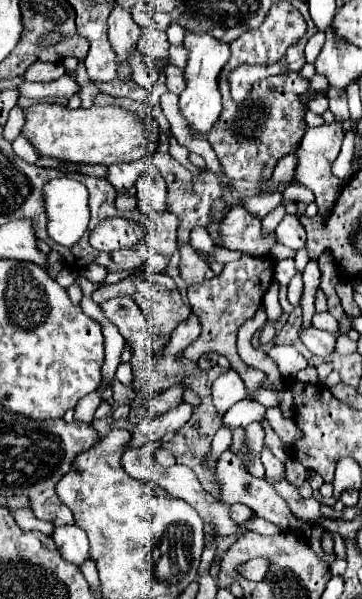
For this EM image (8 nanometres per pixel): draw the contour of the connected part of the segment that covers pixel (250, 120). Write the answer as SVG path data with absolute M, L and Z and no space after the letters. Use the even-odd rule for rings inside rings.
M220 71L220 93L222 93L222 113L214 125L214 129L208 135L208 141L214 149L214 153L218 155L222 167L226 173L236 171L236 179L244 179L244 181L262 181L268 179L276 167L276 163L284 157L290 155L298 149L300 139L306 133L306 125L304 125L304 105L300 103L300 95L308 91L308 81L300 75L300 73L282 73L282 75L274 75L268 77L264 81L258 81L254 85L254 89L250 91L250 99L244 105L238 105L232 101L230 97L230 87L226 81L226 73ZM242 133L252 133L252 137L244 137Z

